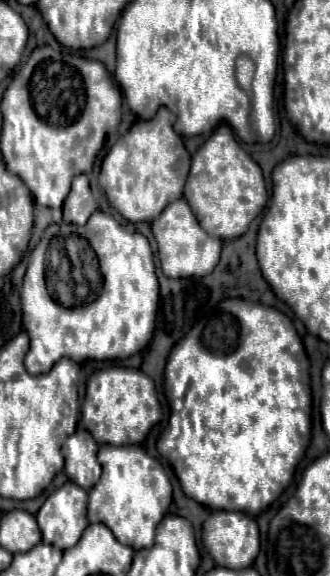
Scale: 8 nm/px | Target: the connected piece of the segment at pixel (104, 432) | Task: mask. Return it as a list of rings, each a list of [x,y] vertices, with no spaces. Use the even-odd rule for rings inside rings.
[[[111,366],[91,374],[91,378],[87,380],[80,423],[99,444],[141,444],[149,430],[163,419],[164,410],[157,400],[155,384],[141,370]]]

